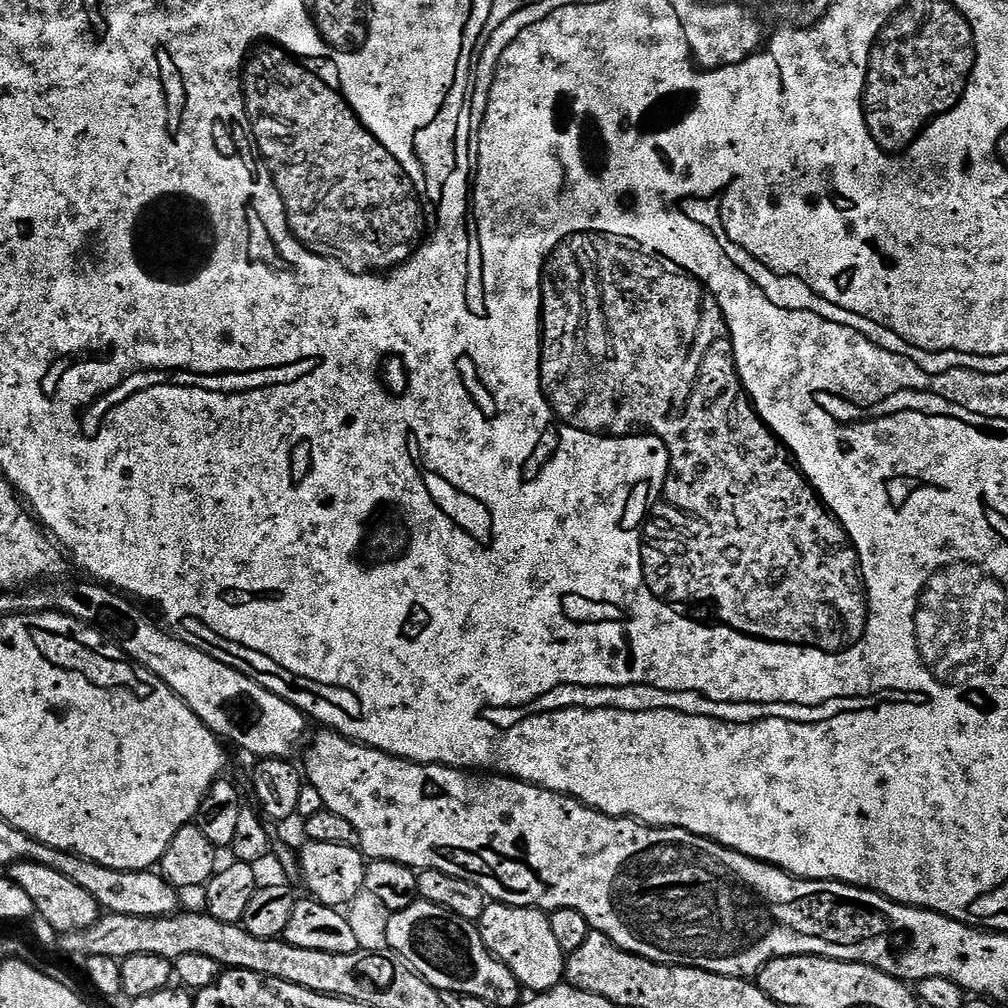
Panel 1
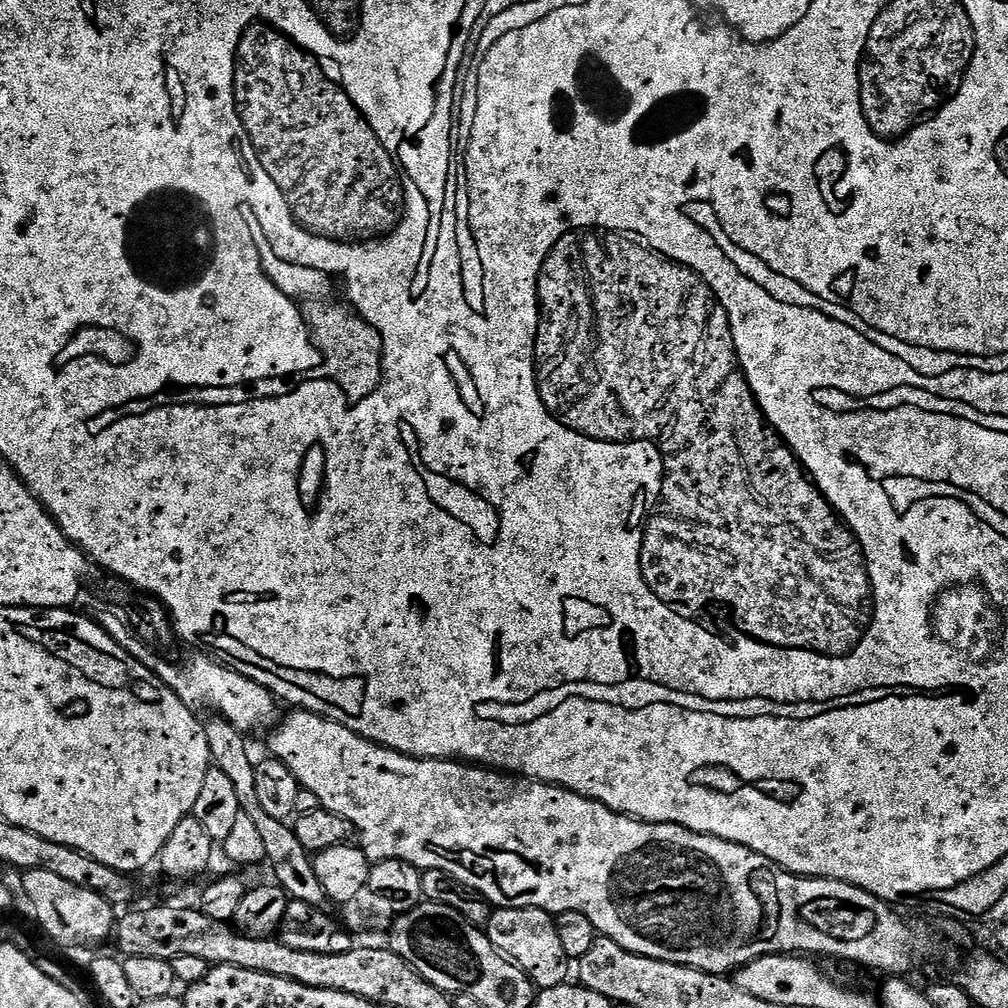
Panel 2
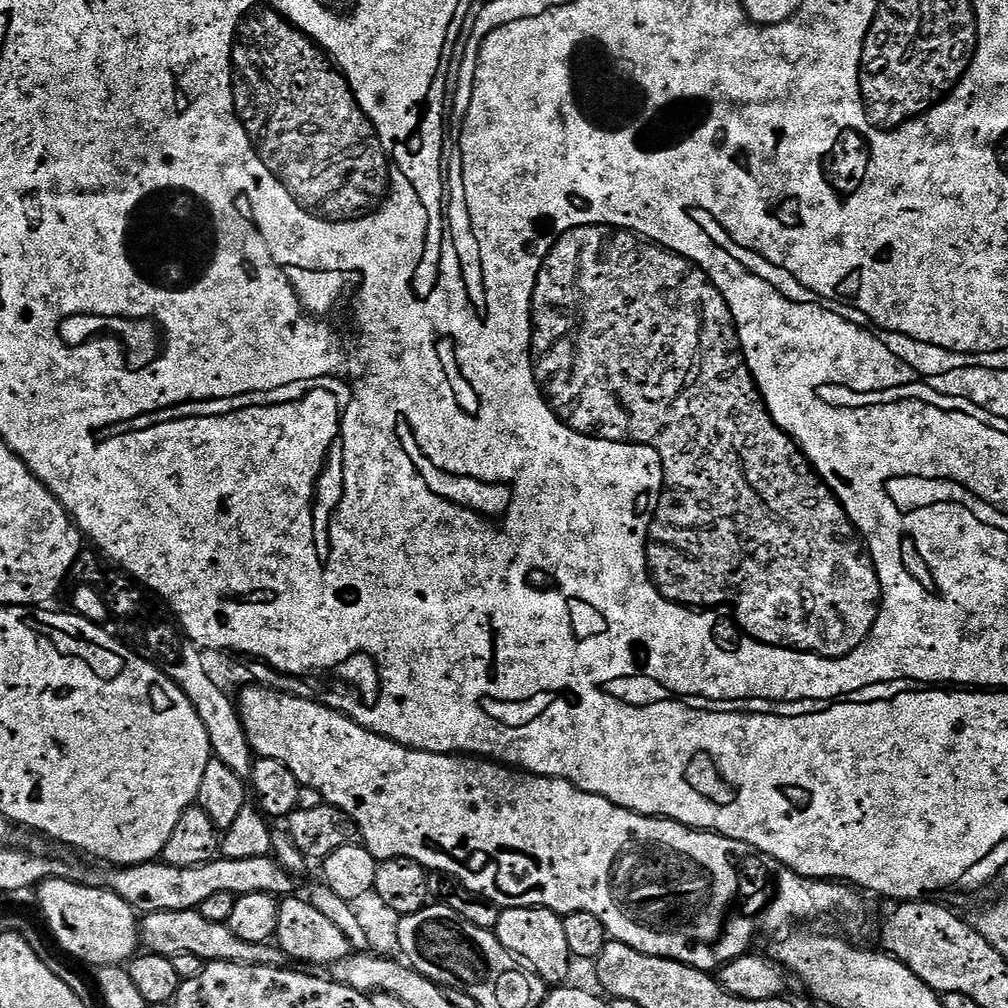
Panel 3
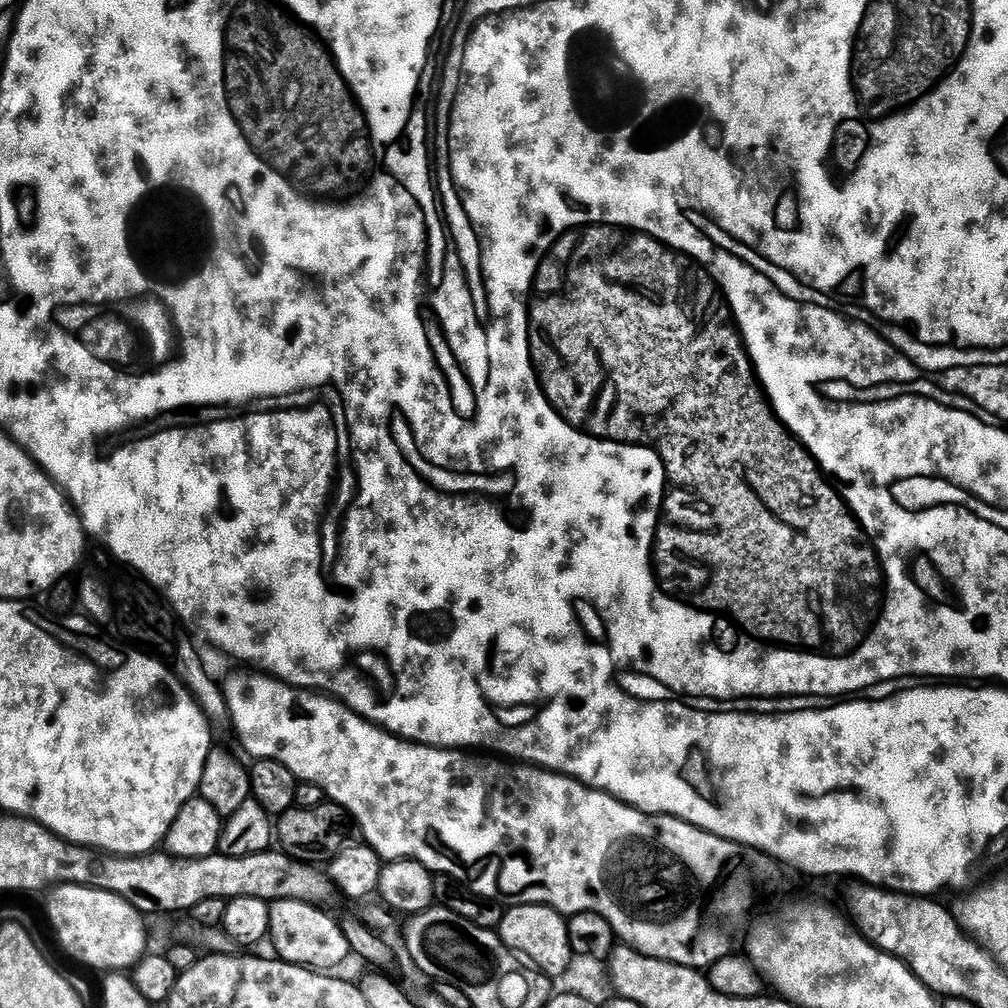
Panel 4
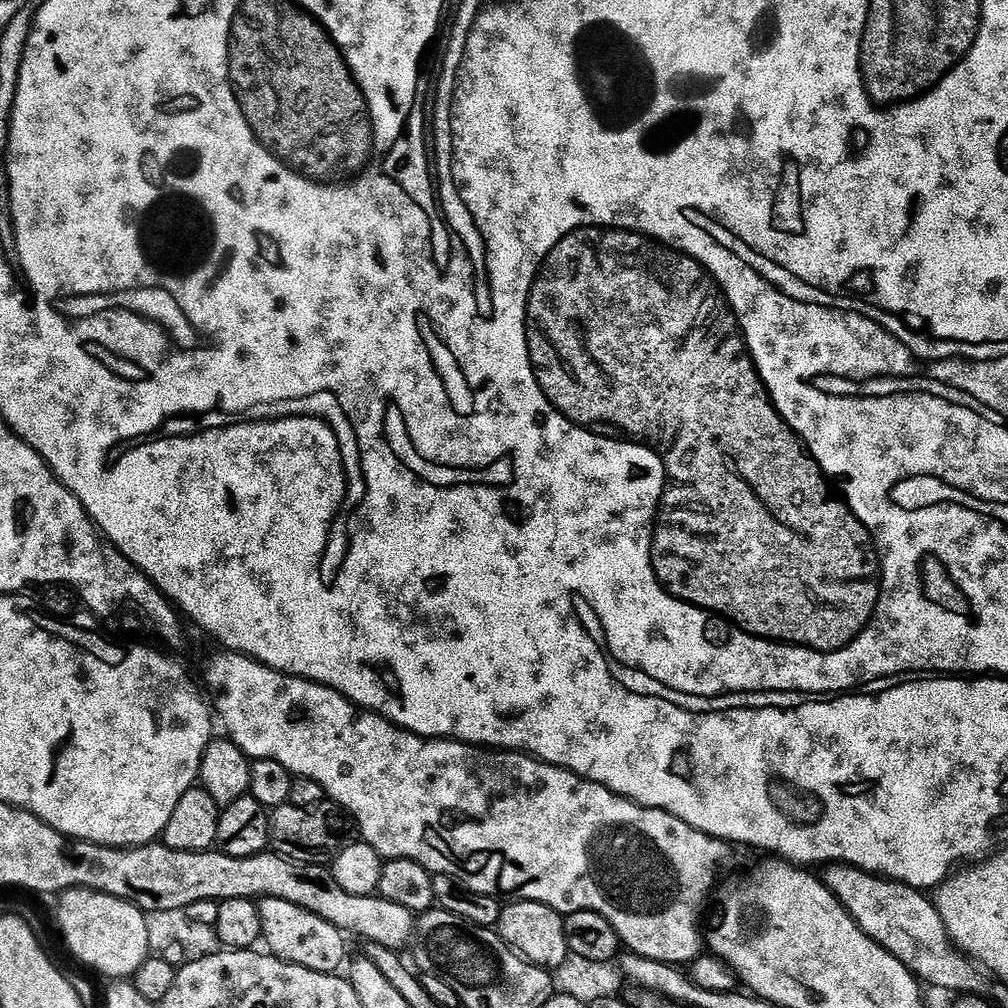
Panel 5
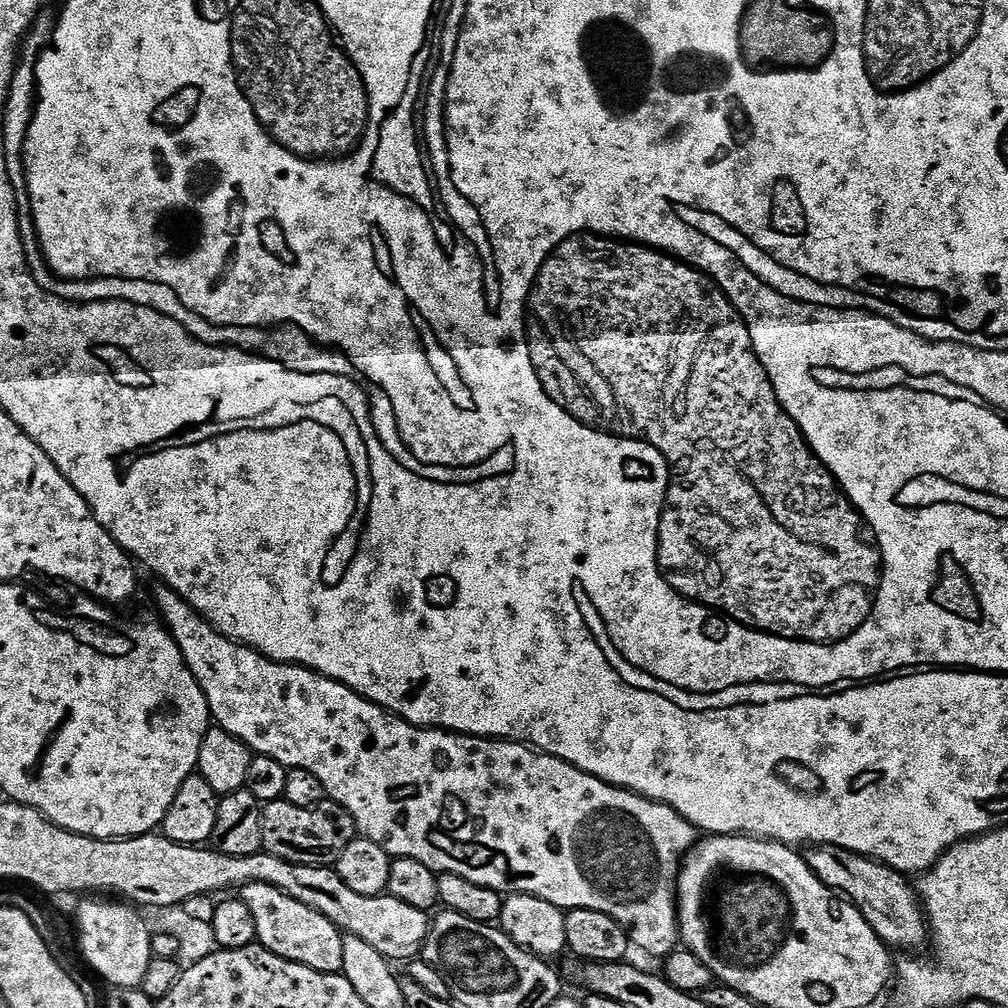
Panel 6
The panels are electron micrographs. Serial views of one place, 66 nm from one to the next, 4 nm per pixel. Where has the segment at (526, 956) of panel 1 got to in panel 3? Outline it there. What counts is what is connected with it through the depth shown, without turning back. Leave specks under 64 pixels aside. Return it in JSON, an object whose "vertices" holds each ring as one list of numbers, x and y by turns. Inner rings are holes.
{"vertices":[[506,908,501,911,494,931,498,942,533,968,545,984,560,986,567,981,564,979,574,965,574,957,570,946,566,946,566,930,560,913,549,908]]}

